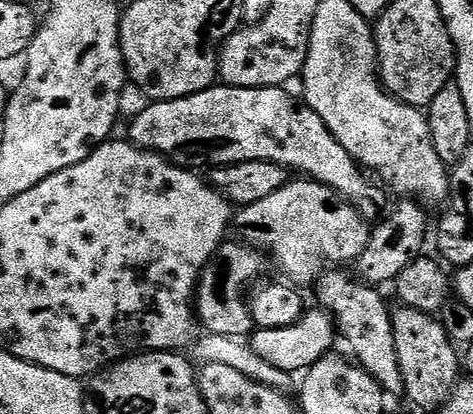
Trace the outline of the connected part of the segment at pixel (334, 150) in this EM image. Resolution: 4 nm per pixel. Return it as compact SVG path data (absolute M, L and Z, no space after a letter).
M215 86L184 98L150 102L142 114L129 121L128 140L139 148L157 152L171 162L181 162L186 166L261 160L279 164L291 173L328 185L367 221L377 221L387 207L387 193L373 179L366 180L367 173L348 154L348 150L336 142L325 122L305 103L298 101L297 104L286 91L285 87Z

